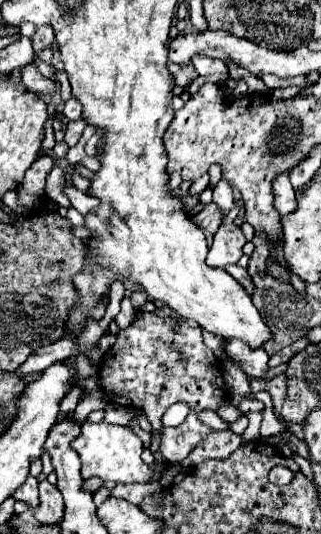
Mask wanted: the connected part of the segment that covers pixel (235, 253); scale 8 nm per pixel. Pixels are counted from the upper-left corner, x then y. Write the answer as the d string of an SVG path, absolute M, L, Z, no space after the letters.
M236 203L233 209L224 217L224 225L214 235L214 241L210 245L210 253L206 257L206 263L210 267L220 267L224 269L226 265L236 263L242 257L242 247L246 243L246 237L242 229L234 223L238 213L236 213Z

